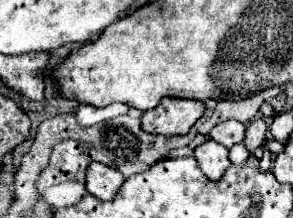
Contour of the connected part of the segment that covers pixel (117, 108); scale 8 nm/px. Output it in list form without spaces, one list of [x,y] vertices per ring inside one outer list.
[[[113,103],[113,105],[107,105],[107,107],[91,107],[91,105],[79,105],[77,107],[77,119],[79,123],[83,125],[93,125],[93,123],[99,123],[99,121],[107,121],[107,119],[113,119],[117,115],[123,115],[127,113],[131,107],[127,107],[127,103]]]

